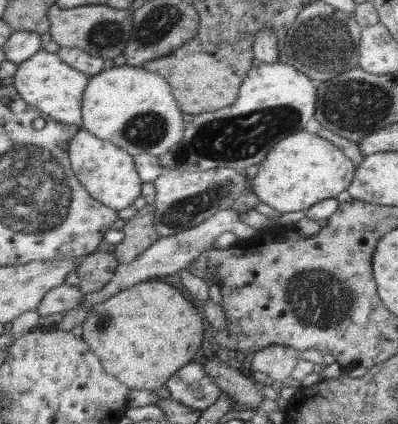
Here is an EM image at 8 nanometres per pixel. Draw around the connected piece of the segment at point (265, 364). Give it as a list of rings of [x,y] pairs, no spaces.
[[[269,345],[249,356],[250,371],[267,374],[269,382],[277,385],[282,398],[288,400],[299,392],[299,388],[285,386],[282,382],[292,376],[300,354],[301,351],[290,346]]]

